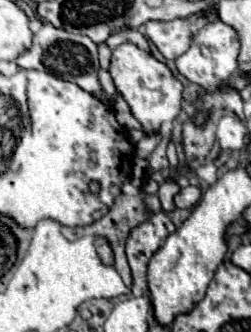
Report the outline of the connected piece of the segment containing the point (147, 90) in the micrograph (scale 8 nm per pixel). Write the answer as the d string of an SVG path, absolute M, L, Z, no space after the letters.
M122 43L112 51L110 75L114 79L116 89L122 93L126 103L130 105L134 117L142 123L146 133L154 133L162 123L174 121L180 113L182 103L182 83L172 75L172 71L158 61L152 53L136 47L134 43Z

